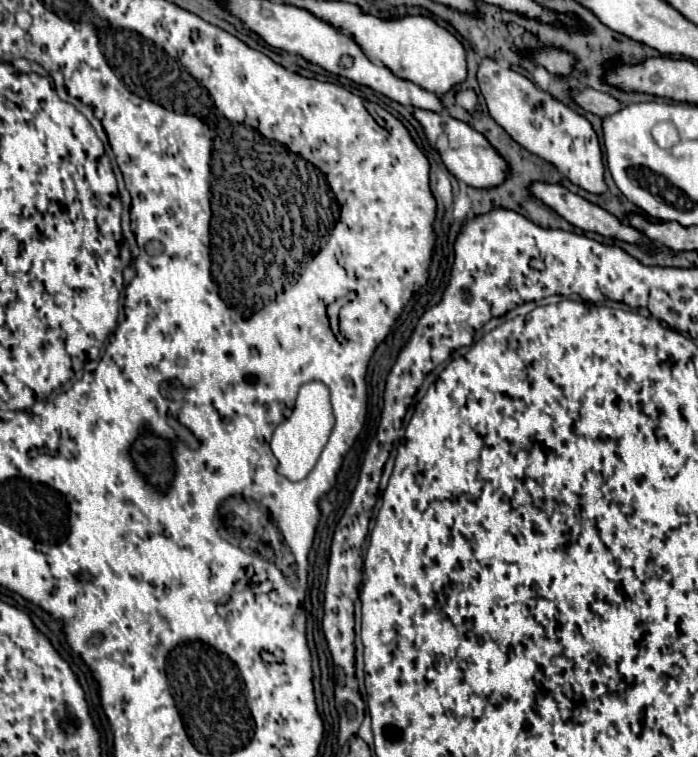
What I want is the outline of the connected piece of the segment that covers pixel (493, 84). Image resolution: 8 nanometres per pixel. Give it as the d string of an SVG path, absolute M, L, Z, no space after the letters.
M492 59L482 61L478 69L478 85L486 99L490 115L512 135L514 141L522 143L522 147L534 151L538 157L554 163L564 177L568 177L582 189L590 193L606 191L598 135L582 115L578 115L564 103L552 99L548 93L540 91L520 73L508 67L500 67Z

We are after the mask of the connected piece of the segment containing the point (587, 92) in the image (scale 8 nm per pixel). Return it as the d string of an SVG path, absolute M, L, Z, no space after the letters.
M580 89L580 91L568 91L570 99L580 105L584 111L590 111L598 117L606 117L612 115L616 111L620 111L624 105L620 101L616 101L612 95L608 93L600 93L594 89Z

